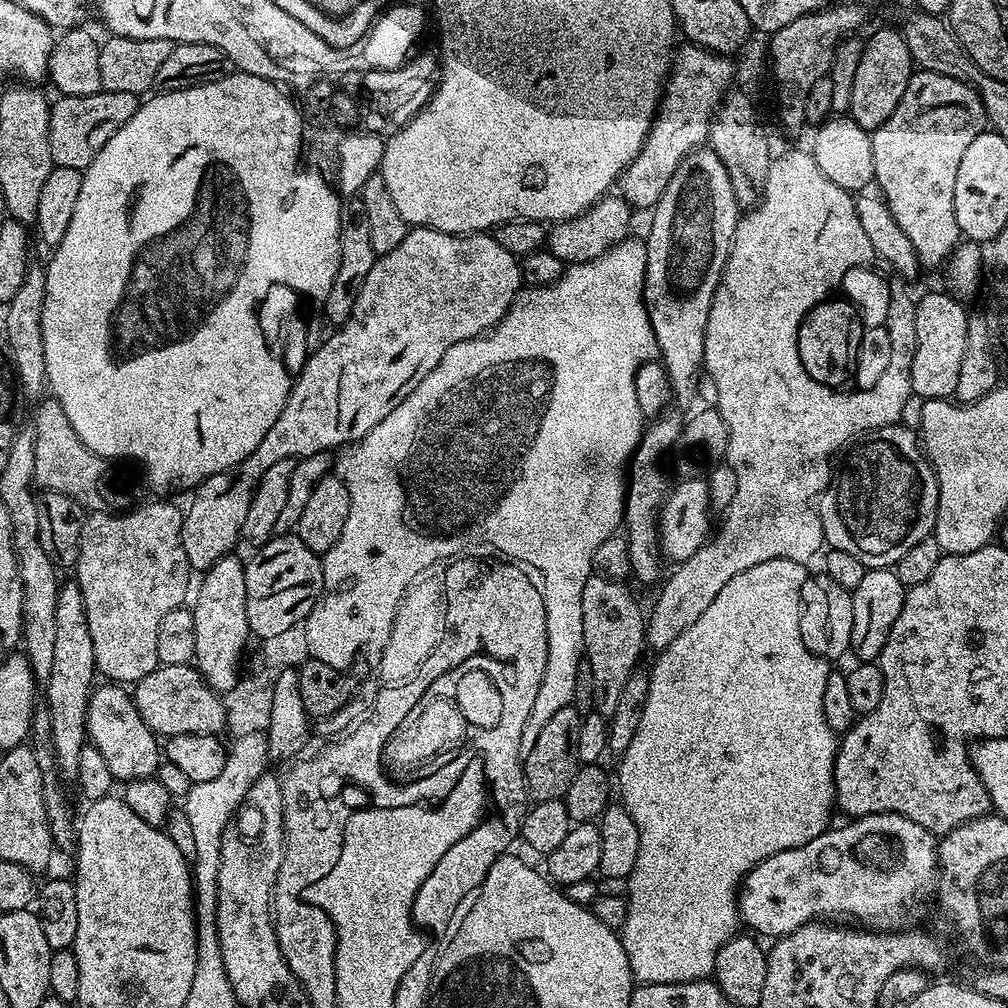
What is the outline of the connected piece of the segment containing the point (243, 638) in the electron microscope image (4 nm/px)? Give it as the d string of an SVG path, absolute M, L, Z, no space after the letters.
M229 554L217 562L214 567L207 569L200 580L200 589L195 589L194 600L191 605L192 617L194 618L194 650L196 658L194 666L204 676L215 692L228 693L242 679L240 672L240 659L244 656L244 647L250 641L248 631L248 619L246 618L246 574L244 573L245 561L239 560L236 554Z

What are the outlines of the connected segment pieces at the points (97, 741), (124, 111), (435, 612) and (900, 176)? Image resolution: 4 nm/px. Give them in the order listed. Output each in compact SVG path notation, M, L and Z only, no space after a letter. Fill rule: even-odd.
M104 682L104 685L93 687L92 696L88 699L88 713L86 714L86 736L90 743L106 758L110 766L110 774L113 781L127 782L129 780L147 780L157 775L157 768L162 761L162 748L158 743L158 737L142 722L142 718L136 709L135 699L124 692L123 687L112 682Z
M103 90L85 96L60 96L56 100L53 99L48 110L48 137L53 165L70 166L81 170L88 168L90 162L94 162L98 150L102 150L102 146L106 146L106 142L110 142L110 138L114 138L114 134L122 130L126 122L130 122L137 107L138 97L134 94L118 94Z
M625 238L618 241L613 248L606 250L601 256L594 258L590 262L567 265L564 273L554 282L525 287L520 295L517 296L516 300L513 301L512 305L509 306L508 312L501 317L499 324L495 328L475 340L458 342L454 346L450 346L450 350L446 350L446 354L442 354L442 362L438 362L438 366L434 366L434 370L430 370L430 374L426 374L426 378L422 378L422 382L418 382L418 386L414 386L414 390L410 394L406 394L406 398L402 398L402 402L398 402L398 406L394 406L394 410L390 410L390 414L386 414L386 418L382 418L382 422L378 422L376 428L370 429L367 436L363 436L359 440L358 446L353 447L356 448L352 452L353 456L348 460L348 476L346 475L348 493L350 494L350 514L346 518L346 526L342 526L342 534L338 534L338 542L334 542L334 546L330 546L330 550L323 553L324 591L320 593L320 598L317 600L315 606L313 606L311 614L304 621L306 639L309 643L308 655L311 659L321 660L327 666L347 669L354 662L356 656L381 651L380 676L378 675L378 680L381 685L391 686L410 679L420 669L422 662L426 662L426 658L430 658L430 654L435 650L436 644L440 641L442 629L445 627L441 585L437 581L435 584L434 581L430 580L428 575L419 574L419 572L426 572L428 569L431 569L433 565L429 560L418 560L416 558L418 556L418 520L428 520L428 528L436 528L436 552L448 552L448 556L436 556L436 566L442 566L440 572L442 578L449 575L452 572L452 568L455 568L455 565L460 564L484 564L484 568L516 568L516 572L520 573L520 576L524 577L524 580L527 580L528 584L532 585L533 590L542 590L544 593L544 605L546 606L546 638L548 639L546 674L542 678L542 686L538 686L538 698L534 698L534 710L530 710L530 718L526 718L526 722L524 723L522 738L520 739L521 757L530 754L530 749L534 747L534 742L538 738L539 732L542 731L542 726L546 726L546 722L550 722L551 716L558 714L558 710L569 707L573 703L572 695L576 692L576 675L579 674L580 668L582 672L582 661L585 659L584 639L582 638L582 586L586 586L586 578L594 575L592 566L594 550L598 550L598 546L602 546L602 542L606 542L606 538L610 538L621 527L624 518L624 498L626 495L626 469L629 467L632 453L636 451L636 447L640 444L640 433L646 427L646 417L638 410L638 398L634 395L634 378L636 377L637 370L640 369L641 363L651 361L657 355L657 350L654 332L648 321L648 313L644 311L644 302L642 299L644 295L646 250L648 246L643 239L632 239ZM475 540L480 544L489 544L492 548L464 548L467 544L474 543Z
M916 70L890 118L871 133L875 187L894 216L894 222L902 228L902 234L910 238L910 246L914 246L925 269L936 268L939 264L941 267L961 243L958 218L954 218L954 178L958 178L958 162L962 162L966 146L970 146L985 128L983 102L970 84L946 74Z

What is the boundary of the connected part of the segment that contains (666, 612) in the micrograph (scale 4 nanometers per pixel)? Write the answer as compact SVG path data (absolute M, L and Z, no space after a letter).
M811 151L784 152L781 156L779 153L768 167L764 192L760 195L759 203L751 210L745 211L736 224L736 229L732 235L732 245L728 251L728 257L712 299L710 312L706 318L703 371L706 373L707 379L708 376L712 379L712 388L716 391L714 407L716 411L722 414L722 422L726 422L726 434L728 435L726 463L734 470L734 478L736 479L734 498L730 502L730 506L723 509L724 521L720 524L720 533L717 536L715 533L693 556L686 558L686 562L675 565L671 569L673 572L669 574L668 581L664 584L664 589L657 594L656 605L653 606L652 612L650 608L650 615L647 617L644 626L644 642L649 649L653 648L653 653L664 652L666 646L670 646L670 642L674 642L674 638L678 638L678 634L682 634L682 630L686 630L686 626L690 626L698 618L698 614L702 614L702 610L706 610L706 606L710 606L710 602L714 602L714 598L718 598L718 590L722 590L722 586L726 586L726 582L730 582L732 578L742 574L750 566L758 566L762 562L770 562L771 560L789 560L790 562L807 565L811 556L817 555L816 557L819 557L826 541L822 530L822 522L820 521L820 513L814 505L817 503L820 493L827 488L830 479L830 467L828 468L828 464L824 460L830 459L840 447L843 449L845 446L851 445L853 441L871 432L872 429L884 428L888 424L897 423L902 414L902 406L906 403L906 398L913 394L912 363L914 362L914 346L918 342L914 331L916 300L913 297L904 296L905 285L900 282L891 285L892 297L889 305L892 307L891 327L895 349L892 352L892 365L884 373L884 380L879 391L864 396L847 397L844 400L839 396L833 396L831 392L824 391L824 388L819 388L817 384L811 383L809 379L805 379L804 372L800 370L797 364L796 351L792 348L792 342L793 336L796 336L796 321L799 320L803 308L807 307L809 303L819 305L823 302L831 294L832 287L836 288L841 283L846 270L861 263L860 252L871 253L872 247L870 246L870 238L866 238L866 230L862 230L862 222L858 222L858 210L856 209L853 193L842 190L842 186L834 186L834 182L830 182L830 178L826 178L826 174L822 174L822 170L818 170Z

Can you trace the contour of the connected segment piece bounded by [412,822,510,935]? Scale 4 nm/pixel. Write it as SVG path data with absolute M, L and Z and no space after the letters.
M486 822L477 824L463 838L450 846L450 850L446 850L426 881L419 887L412 903L412 920L418 928L430 934L432 932L445 935L459 913L458 906L461 903L462 906L476 889L480 888L481 882L489 873L490 866L496 864L498 856L507 849L505 847L510 842L506 837L508 835L494 836L493 828L486 824Z

